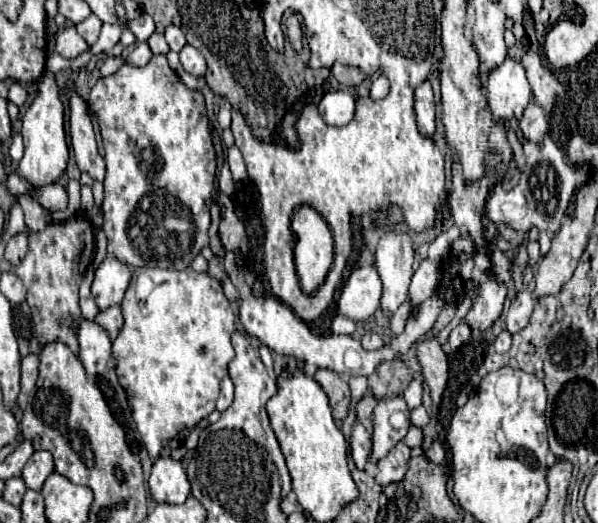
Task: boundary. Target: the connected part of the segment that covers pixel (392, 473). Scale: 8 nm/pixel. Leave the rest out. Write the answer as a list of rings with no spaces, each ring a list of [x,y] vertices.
[[[399,441],[383,459],[379,459],[377,463],[377,477],[375,481],[381,485],[381,487],[387,487],[389,483],[397,483],[405,477],[405,471],[407,471],[407,463],[409,463],[409,453],[411,449]]]

